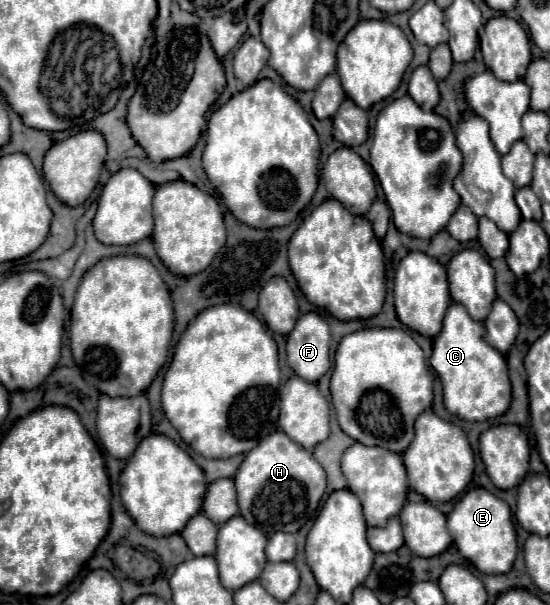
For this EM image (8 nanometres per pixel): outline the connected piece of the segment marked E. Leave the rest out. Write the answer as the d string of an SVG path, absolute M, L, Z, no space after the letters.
M486 488L468 490L448 514L448 532L460 554L484 574L504 574L512 568L518 544L510 506Z

